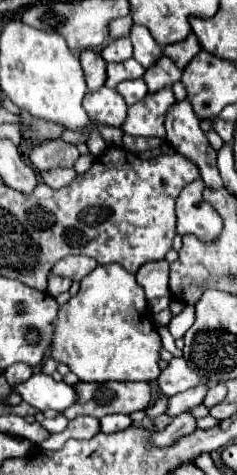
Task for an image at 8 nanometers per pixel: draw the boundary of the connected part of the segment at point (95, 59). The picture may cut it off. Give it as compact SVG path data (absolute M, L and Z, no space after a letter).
M80 50L80 62L86 76L88 90L98 90L106 82L106 62L98 50Z

